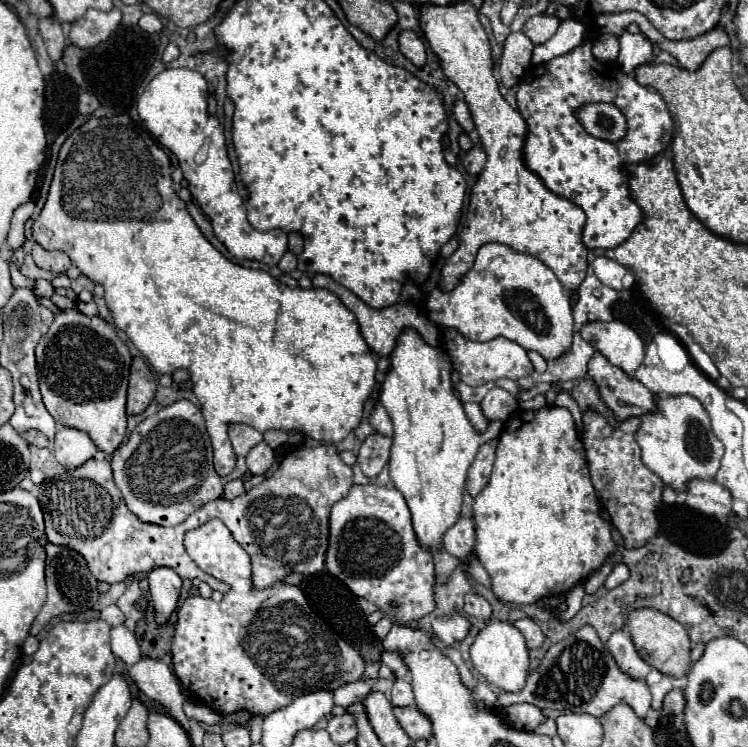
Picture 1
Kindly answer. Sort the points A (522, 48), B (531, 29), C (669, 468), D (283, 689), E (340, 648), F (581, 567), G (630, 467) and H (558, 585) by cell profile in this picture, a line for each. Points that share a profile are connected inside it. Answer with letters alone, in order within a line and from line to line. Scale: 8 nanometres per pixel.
A
B
C
D E
F H
G

